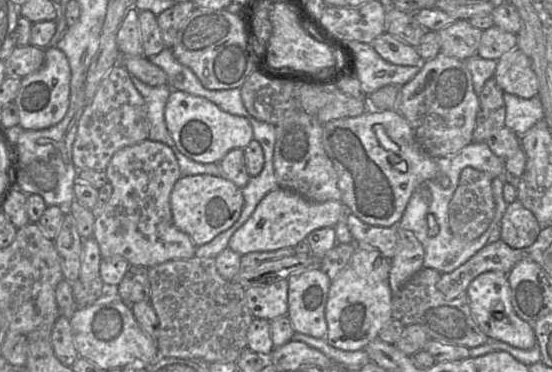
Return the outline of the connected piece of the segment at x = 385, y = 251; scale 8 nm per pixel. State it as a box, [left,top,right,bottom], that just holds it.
[347,214,398,259]

